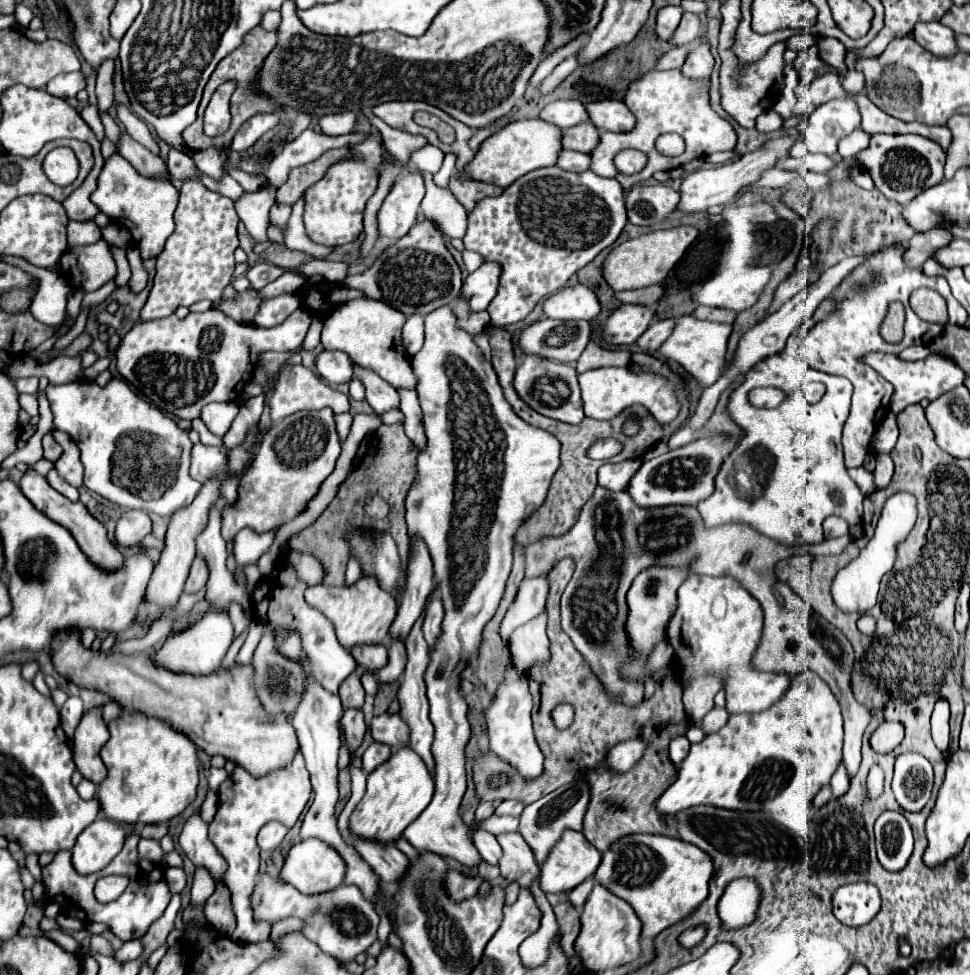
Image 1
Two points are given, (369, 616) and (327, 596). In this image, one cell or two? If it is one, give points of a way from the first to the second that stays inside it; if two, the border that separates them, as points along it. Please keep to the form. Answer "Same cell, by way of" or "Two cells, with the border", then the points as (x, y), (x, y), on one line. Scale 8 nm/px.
Same cell, by way of (367, 620)

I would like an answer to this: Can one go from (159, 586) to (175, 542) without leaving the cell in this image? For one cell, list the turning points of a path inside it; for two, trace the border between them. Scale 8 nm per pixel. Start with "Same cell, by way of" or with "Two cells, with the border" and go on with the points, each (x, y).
Same cell, by way of (170, 565)

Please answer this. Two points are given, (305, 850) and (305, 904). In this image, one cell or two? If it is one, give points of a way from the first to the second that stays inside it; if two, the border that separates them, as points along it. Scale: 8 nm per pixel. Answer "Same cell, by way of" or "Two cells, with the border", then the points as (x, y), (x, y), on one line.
Two cells, with the border (280, 878), (286, 883), (293, 885), (298, 891), (310, 895), (325, 893), (345, 884)

